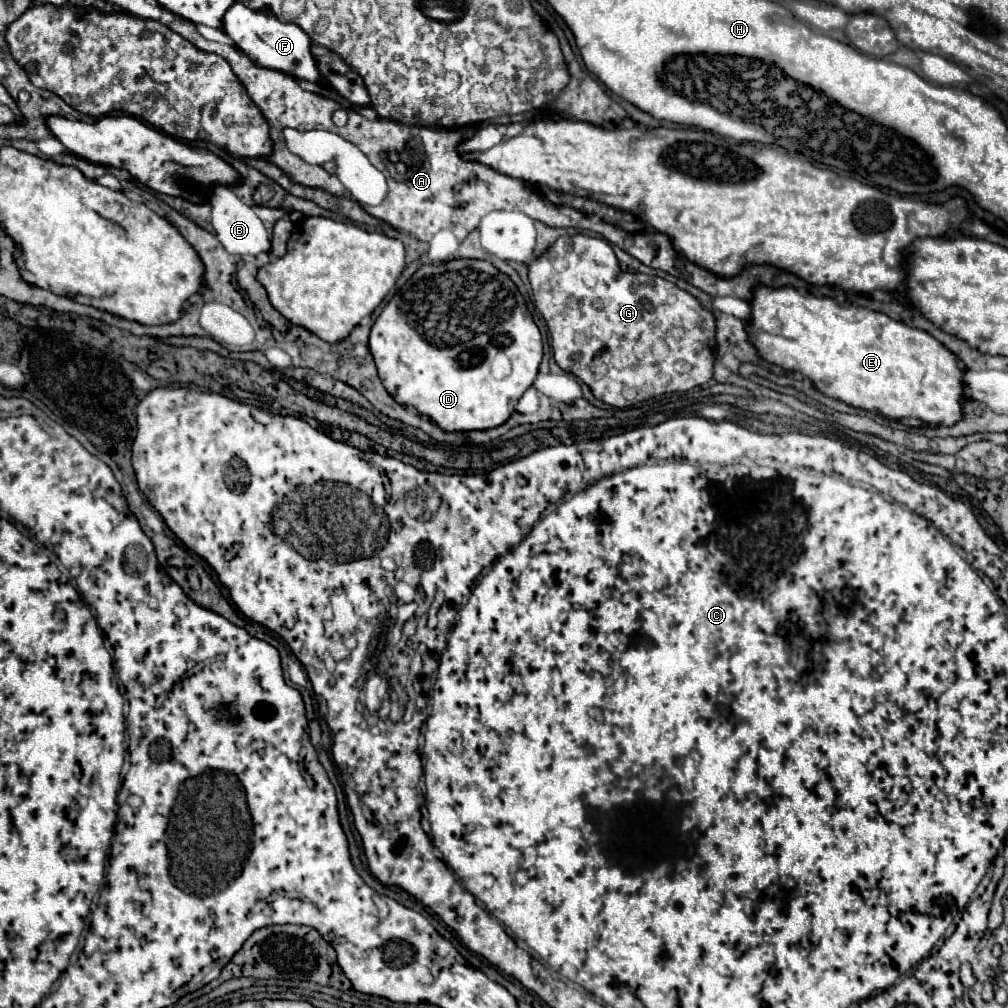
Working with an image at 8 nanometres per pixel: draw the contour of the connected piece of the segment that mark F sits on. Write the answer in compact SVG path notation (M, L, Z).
M235 1L223 17L223 31L259 67L291 73L297 79L305 79L305 81L319 83L319 85L325 83L323 75L319 73L317 61L311 55L311 39L295 23L281 23L271 11L253 11L245 7L241 1Z

